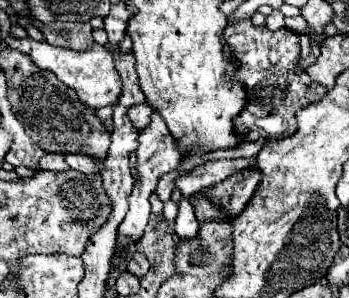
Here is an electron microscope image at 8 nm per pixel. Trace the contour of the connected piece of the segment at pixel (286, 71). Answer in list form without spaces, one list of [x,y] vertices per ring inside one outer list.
[[[245,20],[229,24],[227,38],[233,64],[237,66],[235,78],[243,84],[247,92],[247,106],[233,122],[235,132],[241,132],[241,136],[245,136],[245,140],[249,142],[259,138],[279,140],[293,136],[297,130],[295,112],[313,102],[319,102],[327,92],[327,88],[317,82],[305,84],[301,76],[295,72],[295,60],[301,52],[299,36],[289,28],[281,28],[277,32],[271,32],[265,26],[255,28],[249,20]]]

